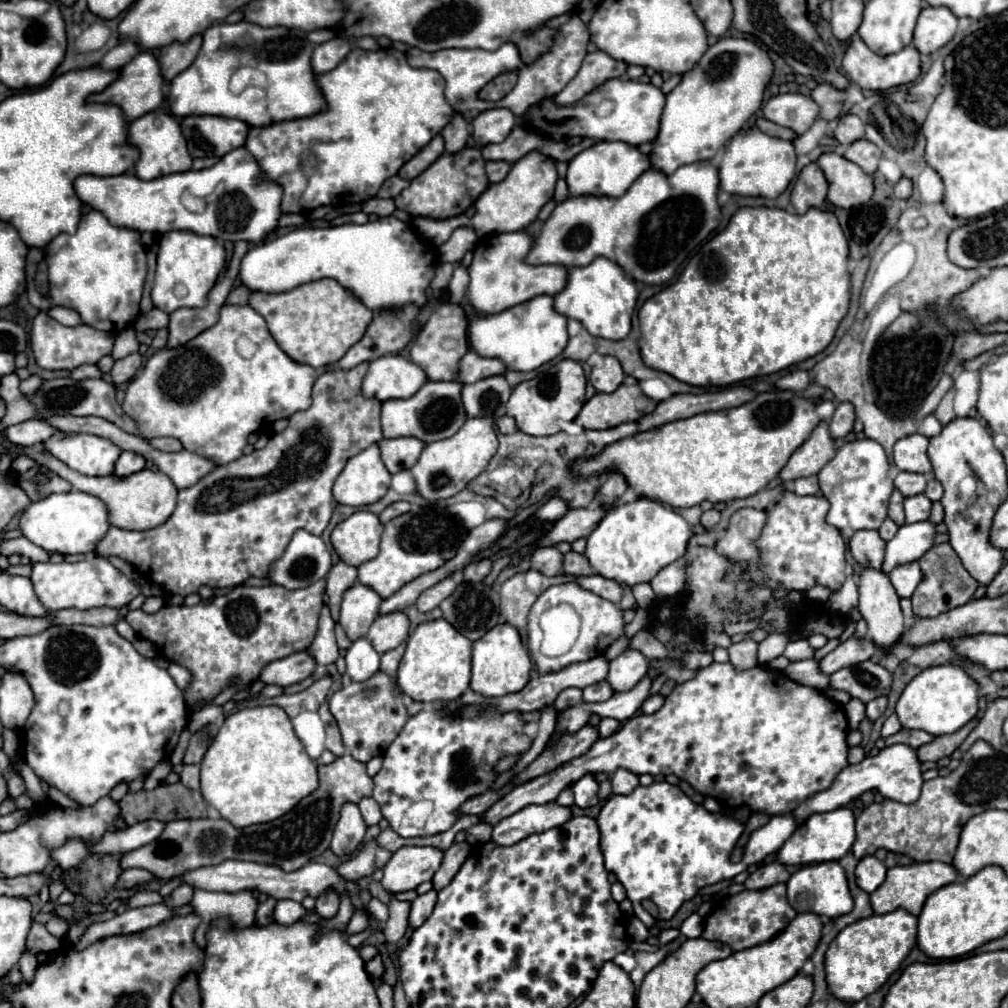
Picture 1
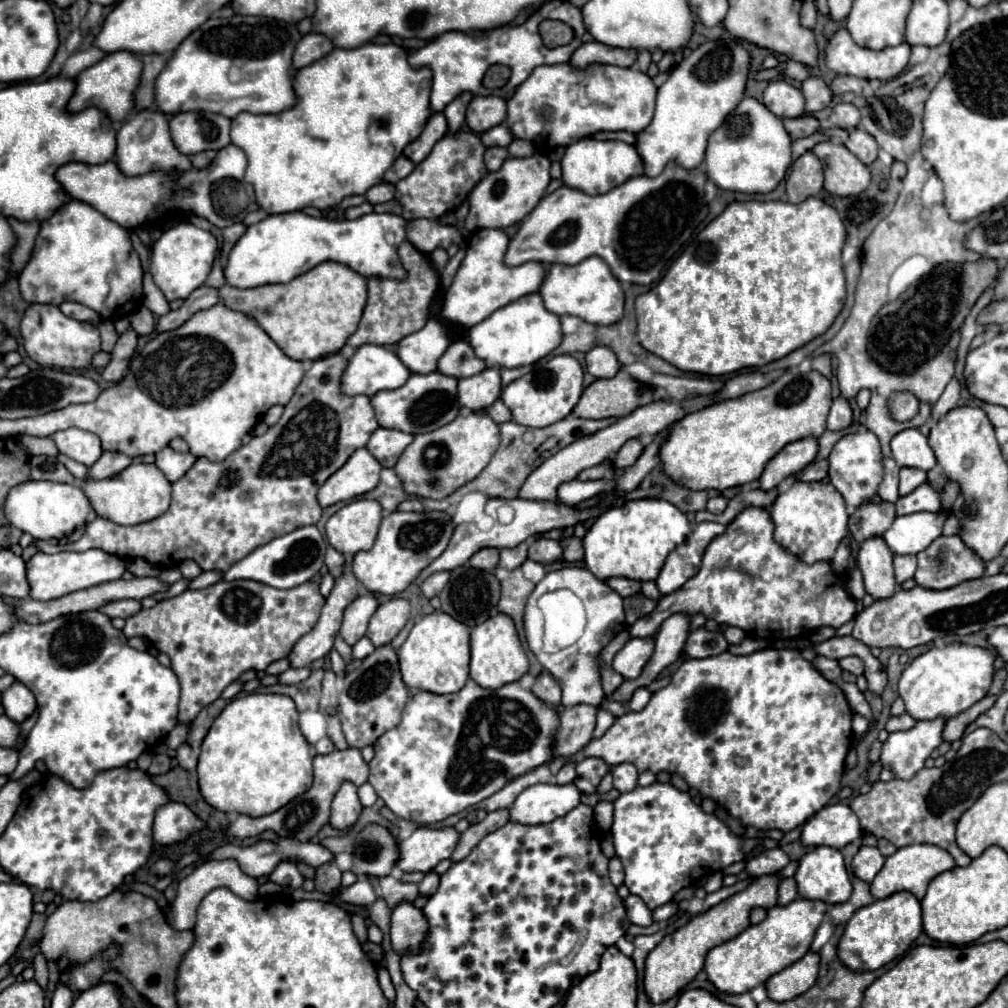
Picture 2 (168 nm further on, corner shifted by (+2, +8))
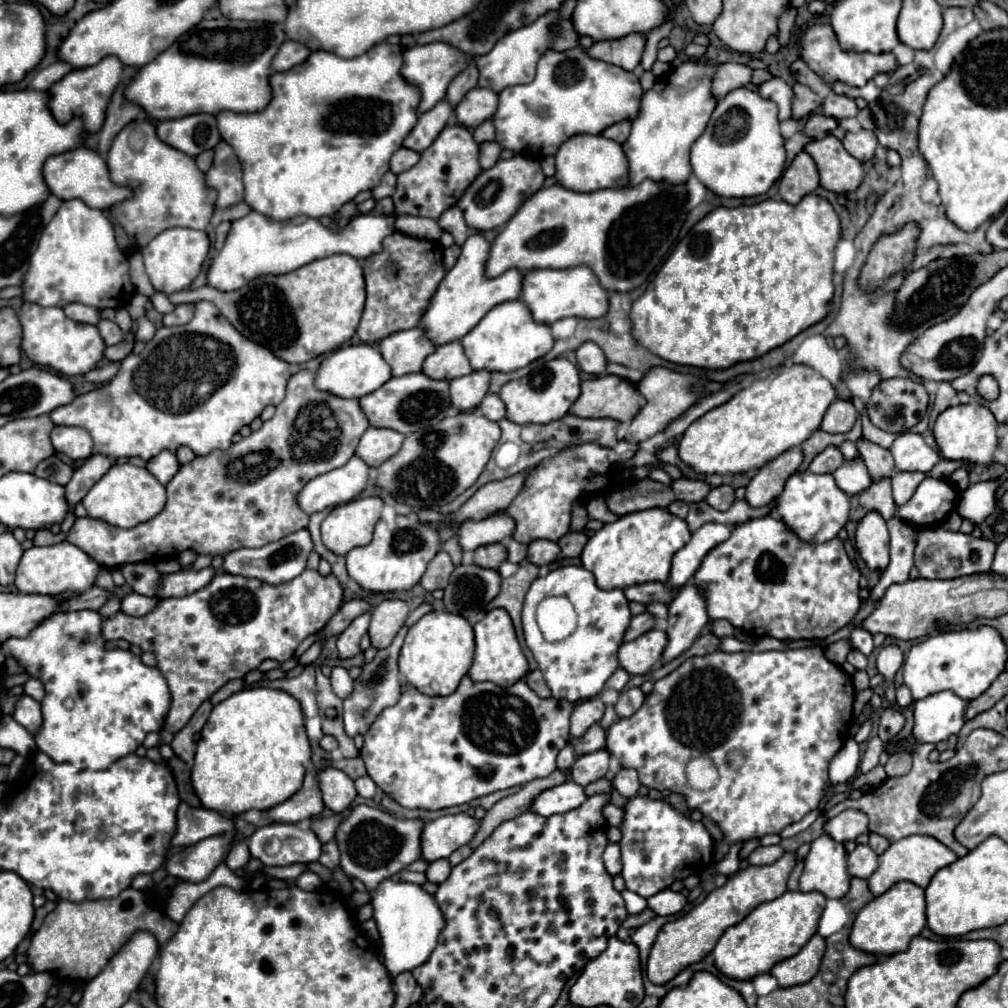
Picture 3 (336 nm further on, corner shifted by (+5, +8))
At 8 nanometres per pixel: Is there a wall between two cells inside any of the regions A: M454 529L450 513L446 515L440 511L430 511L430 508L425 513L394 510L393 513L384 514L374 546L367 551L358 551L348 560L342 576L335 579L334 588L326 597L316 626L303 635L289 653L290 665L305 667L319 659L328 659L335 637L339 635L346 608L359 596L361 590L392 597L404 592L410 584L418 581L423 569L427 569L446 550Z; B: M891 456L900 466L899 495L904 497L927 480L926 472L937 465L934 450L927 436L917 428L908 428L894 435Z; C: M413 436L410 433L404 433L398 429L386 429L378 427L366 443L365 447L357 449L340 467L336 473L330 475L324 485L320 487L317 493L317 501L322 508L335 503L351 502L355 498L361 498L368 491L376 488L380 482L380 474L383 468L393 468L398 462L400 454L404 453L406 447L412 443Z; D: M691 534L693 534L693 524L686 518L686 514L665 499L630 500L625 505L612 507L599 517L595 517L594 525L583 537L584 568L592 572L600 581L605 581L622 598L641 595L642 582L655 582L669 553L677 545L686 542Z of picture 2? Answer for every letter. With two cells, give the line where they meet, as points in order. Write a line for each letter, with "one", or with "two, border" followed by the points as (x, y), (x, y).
A: two, border (350, 560), (351, 573), (362, 588)
B: two, border (900, 468), (902, 466), (909, 466), (927, 471)
C: two, border (365, 447), (373, 457), (383, 467)
D: two, border (605, 582), (614, 576), (624, 576), (641, 582)

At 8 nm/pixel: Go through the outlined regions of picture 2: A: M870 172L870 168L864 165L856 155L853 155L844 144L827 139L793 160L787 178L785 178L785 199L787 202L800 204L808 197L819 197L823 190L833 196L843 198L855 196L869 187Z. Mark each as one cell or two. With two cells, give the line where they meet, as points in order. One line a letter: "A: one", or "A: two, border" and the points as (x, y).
A: two, border (811, 150), (822, 163), (823, 189)

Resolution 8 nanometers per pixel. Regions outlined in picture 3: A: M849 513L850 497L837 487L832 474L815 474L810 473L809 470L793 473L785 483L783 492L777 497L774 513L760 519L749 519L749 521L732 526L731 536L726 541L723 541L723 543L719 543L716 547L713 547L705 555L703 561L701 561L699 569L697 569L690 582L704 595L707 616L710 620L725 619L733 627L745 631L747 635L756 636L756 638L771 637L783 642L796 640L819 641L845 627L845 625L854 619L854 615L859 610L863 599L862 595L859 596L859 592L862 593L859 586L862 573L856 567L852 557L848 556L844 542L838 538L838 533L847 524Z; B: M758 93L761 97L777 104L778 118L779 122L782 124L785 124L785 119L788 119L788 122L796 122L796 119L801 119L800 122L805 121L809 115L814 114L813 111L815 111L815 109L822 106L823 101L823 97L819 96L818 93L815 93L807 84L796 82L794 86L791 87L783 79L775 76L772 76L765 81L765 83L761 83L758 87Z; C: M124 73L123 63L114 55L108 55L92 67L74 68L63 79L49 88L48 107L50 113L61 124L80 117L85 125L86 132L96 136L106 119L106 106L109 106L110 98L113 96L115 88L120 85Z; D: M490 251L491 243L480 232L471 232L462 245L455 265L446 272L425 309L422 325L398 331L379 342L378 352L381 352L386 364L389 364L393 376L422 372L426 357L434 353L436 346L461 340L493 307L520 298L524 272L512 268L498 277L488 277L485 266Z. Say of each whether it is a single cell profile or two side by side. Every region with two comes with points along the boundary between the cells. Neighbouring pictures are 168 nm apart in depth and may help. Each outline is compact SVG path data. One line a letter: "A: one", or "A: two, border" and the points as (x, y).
A: two, border (774, 512), (788, 530), (809, 544), (819, 544), (835, 536), (837, 537)
B: two, border (792, 87), (792, 104), (792, 120)
C: one
D: two, border (422, 324), (424, 333), (436, 345)

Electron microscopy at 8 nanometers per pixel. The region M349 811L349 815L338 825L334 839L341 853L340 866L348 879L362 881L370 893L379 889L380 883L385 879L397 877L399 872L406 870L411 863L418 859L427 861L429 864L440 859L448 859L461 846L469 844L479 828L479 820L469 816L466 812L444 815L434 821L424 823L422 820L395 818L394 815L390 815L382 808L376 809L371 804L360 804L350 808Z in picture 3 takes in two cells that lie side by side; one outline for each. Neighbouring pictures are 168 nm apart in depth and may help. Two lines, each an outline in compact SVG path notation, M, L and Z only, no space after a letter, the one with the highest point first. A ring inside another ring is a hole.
M371 804L350 808L349 815L338 825L334 841L341 853L341 869L348 879L358 879L374 893L385 879L397 877L399 872L420 859L422 820L400 819Z
M468 813L444 815L425 822L420 835L420 859L432 863L448 859L461 846L469 844L479 828L479 820Z

